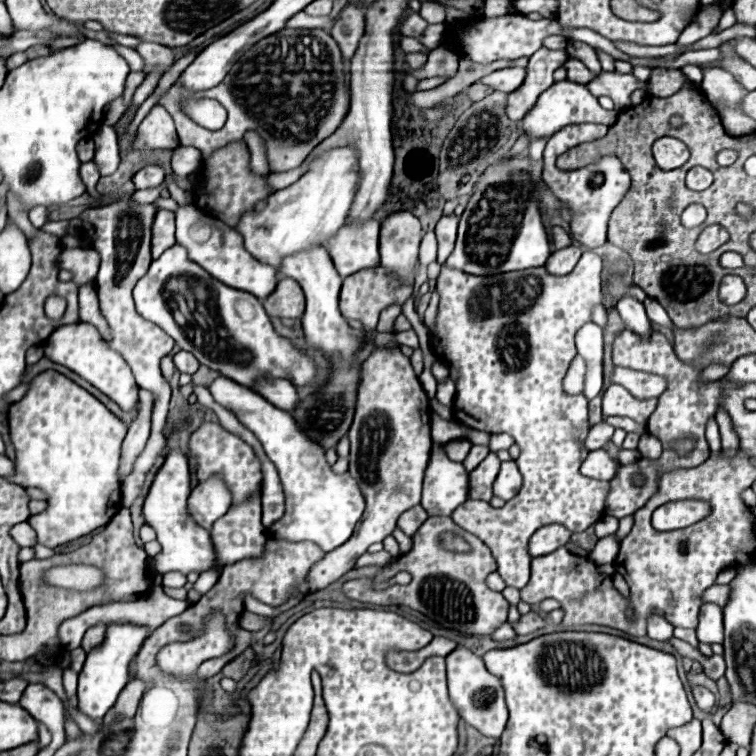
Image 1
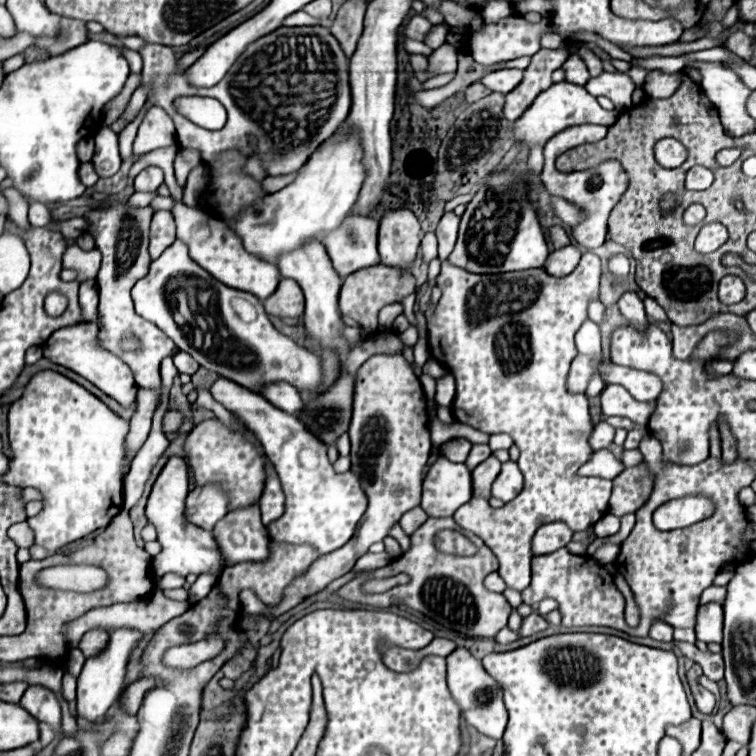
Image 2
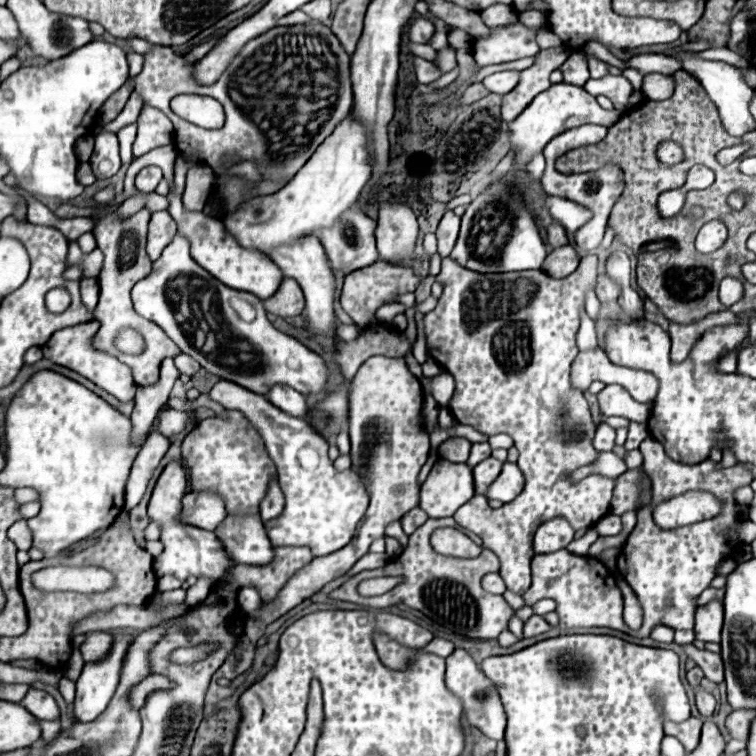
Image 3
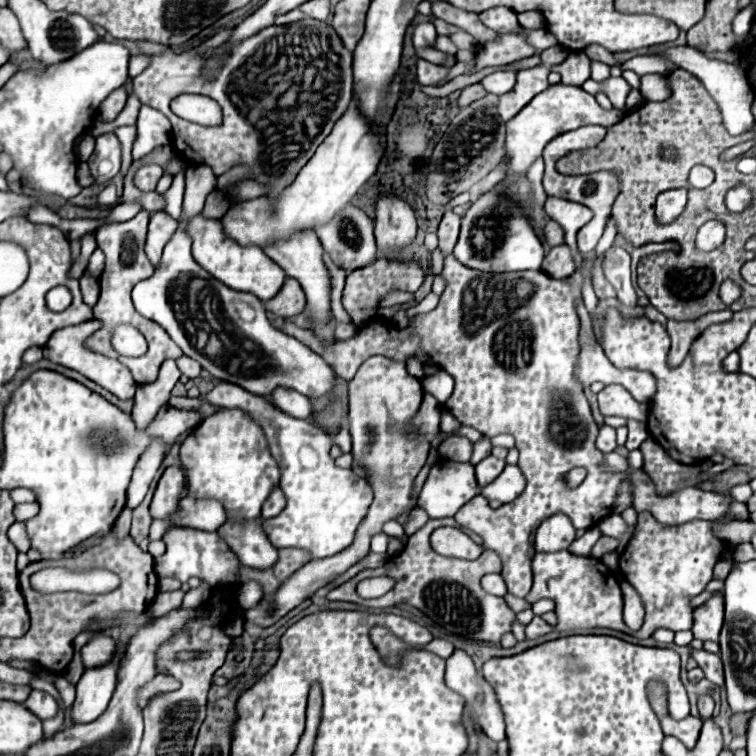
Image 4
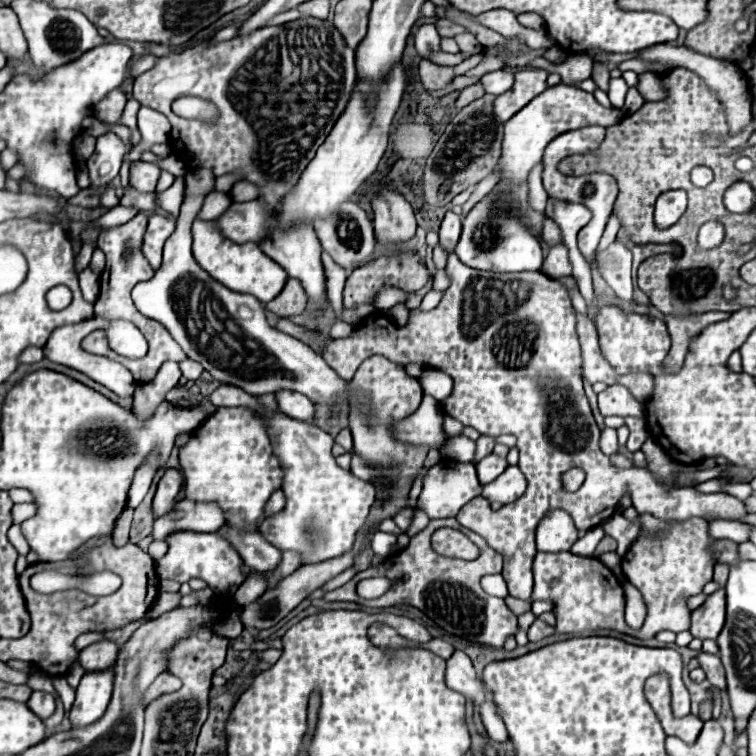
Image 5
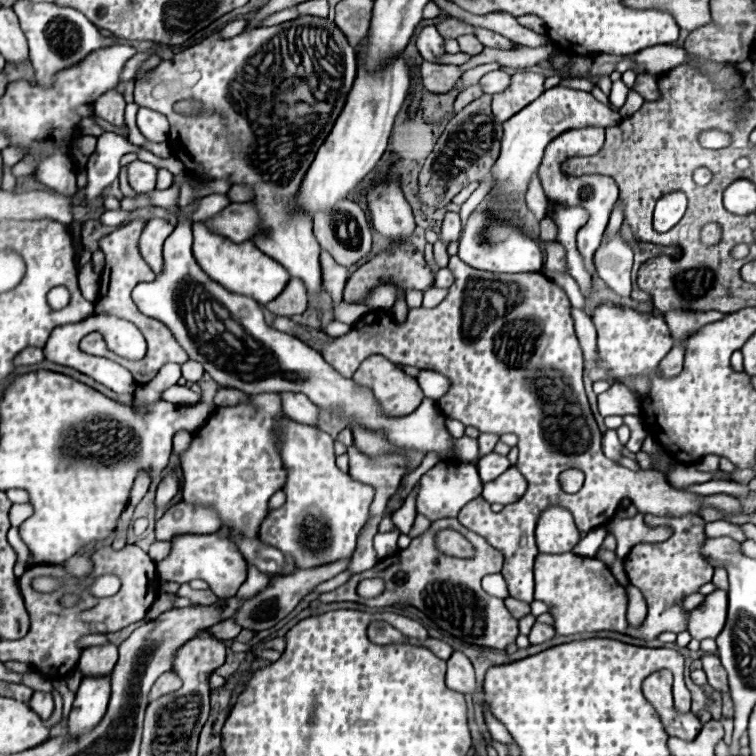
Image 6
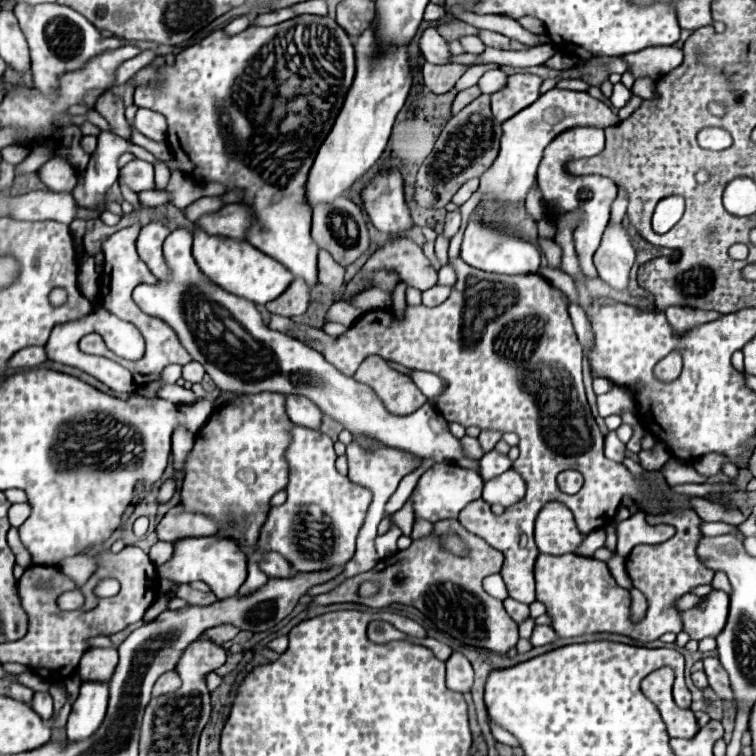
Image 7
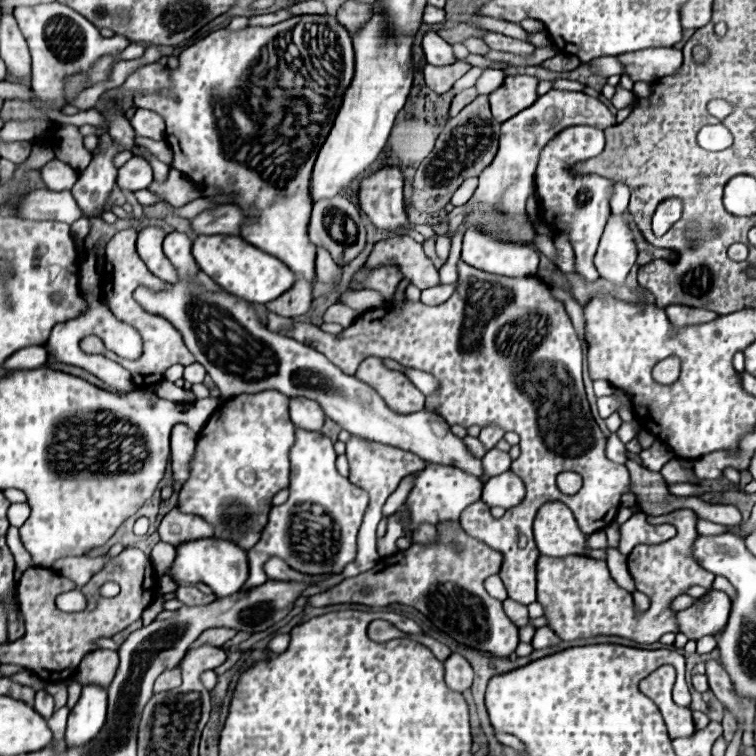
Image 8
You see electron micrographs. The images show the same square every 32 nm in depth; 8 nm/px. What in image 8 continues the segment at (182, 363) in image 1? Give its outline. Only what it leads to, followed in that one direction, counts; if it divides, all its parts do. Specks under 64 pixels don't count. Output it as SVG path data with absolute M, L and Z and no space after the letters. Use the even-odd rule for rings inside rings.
M194 362L194 364L184 368L184 380L186 380L186 384L202 384L204 376L206 376L206 370L198 362Z

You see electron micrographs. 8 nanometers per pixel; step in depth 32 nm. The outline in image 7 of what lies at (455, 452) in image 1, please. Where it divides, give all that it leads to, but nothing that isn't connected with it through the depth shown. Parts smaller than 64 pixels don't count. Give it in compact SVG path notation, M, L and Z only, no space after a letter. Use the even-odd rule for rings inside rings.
M464 436L460 442L462 442L462 446L464 446L464 452L466 452L466 456L468 456L468 458L476 458L476 460L480 460L480 458L484 456L484 452L480 450L482 446L478 444L478 438Z

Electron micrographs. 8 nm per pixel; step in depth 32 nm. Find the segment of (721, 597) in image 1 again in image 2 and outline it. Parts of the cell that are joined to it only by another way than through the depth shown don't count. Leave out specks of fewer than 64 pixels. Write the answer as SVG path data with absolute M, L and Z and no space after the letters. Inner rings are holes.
M710 586L702 596L700 596L700 604L706 604L706 602L724 602L726 598L726 586Z

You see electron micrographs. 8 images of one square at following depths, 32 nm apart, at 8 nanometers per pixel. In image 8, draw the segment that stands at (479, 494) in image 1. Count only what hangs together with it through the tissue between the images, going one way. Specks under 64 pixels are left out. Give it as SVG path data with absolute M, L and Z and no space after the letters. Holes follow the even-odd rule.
M492 448L492 450L486 452L486 456L482 458L482 466L484 466L484 472L486 472L488 478L498 476L498 474L510 470L510 462L512 462L512 460L510 460L508 452L502 452L502 450L498 450L498 448Z

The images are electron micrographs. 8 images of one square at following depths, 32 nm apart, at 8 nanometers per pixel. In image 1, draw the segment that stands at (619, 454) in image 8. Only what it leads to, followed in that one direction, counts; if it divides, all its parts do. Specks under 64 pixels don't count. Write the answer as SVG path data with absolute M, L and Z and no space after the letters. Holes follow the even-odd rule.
M600 422L600 424L592 426L590 432L588 432L588 438L586 438L586 448L588 450L604 448L612 440L612 434L614 434L614 426L610 426L606 422Z

